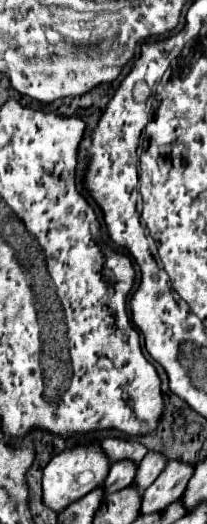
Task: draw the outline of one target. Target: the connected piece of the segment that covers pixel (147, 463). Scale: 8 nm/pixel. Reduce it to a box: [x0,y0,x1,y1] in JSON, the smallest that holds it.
[134,453,166,493]

